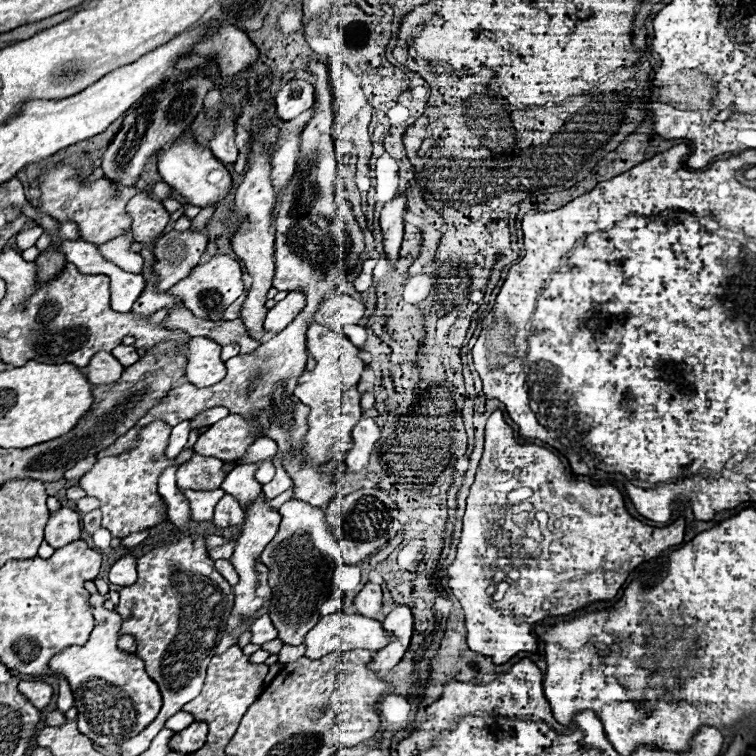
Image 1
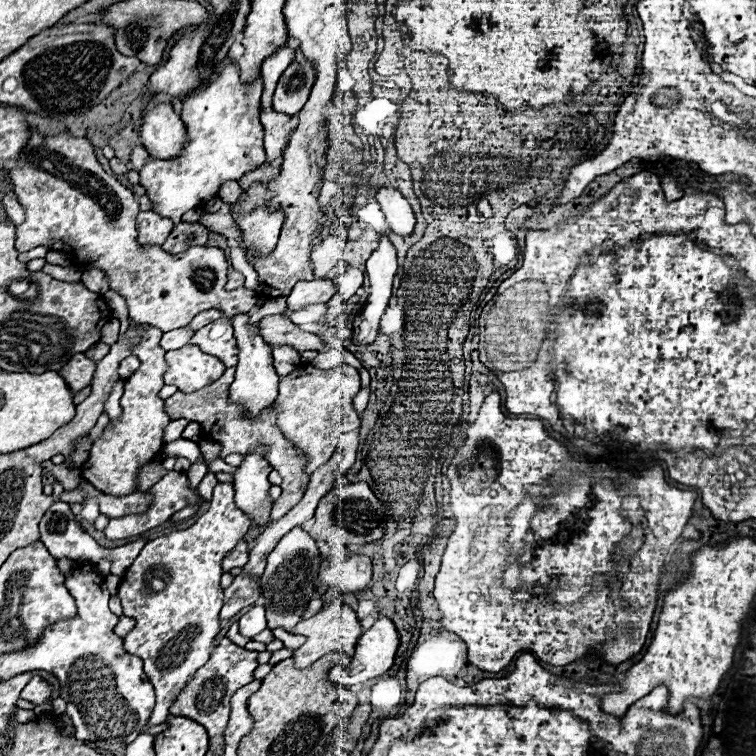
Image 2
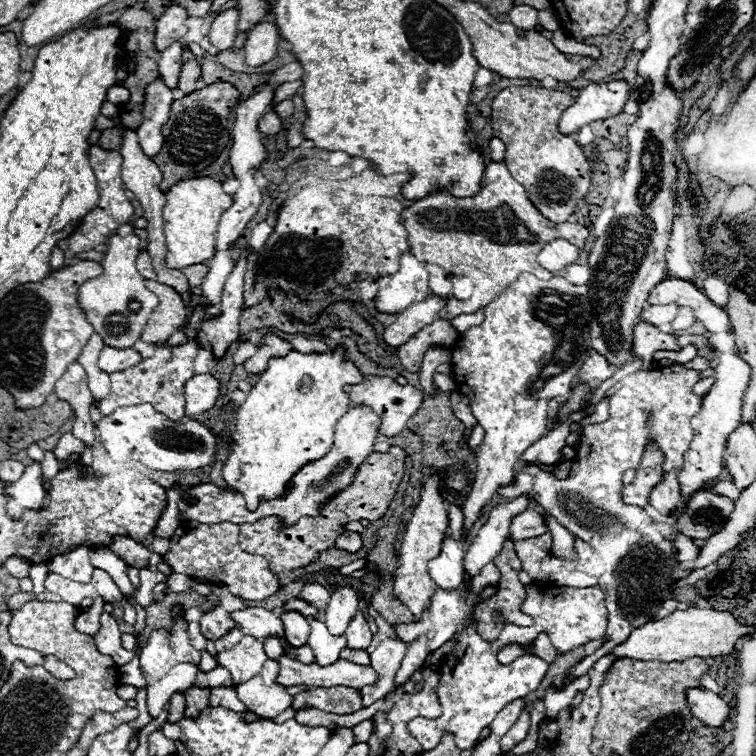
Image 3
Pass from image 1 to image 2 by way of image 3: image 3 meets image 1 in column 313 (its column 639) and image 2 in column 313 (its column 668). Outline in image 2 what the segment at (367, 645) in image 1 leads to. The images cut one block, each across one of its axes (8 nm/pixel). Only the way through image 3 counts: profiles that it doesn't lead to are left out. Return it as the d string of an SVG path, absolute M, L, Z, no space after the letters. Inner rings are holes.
M340 598L334 600L330 606L322 608L318 614L314 614L312 618L302 618L294 628L292 628L292 634L300 634L300 636L306 636L306 642L294 650L292 654L292 660L294 660L294 666L296 668L306 668L310 666L312 662L316 662L318 658L330 654L330 652L346 652L346 654L354 654L354 646L358 642L358 638L362 636L362 626L356 618L356 612L344 604Z

